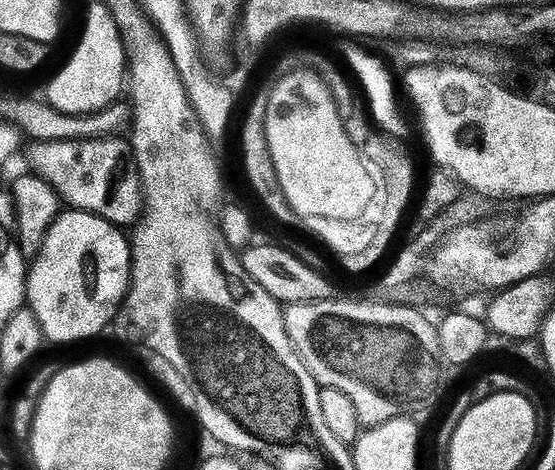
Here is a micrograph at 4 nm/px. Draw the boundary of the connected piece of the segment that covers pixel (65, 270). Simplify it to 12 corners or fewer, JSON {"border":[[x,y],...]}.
{"border":[[63,209],[26,274],[54,344],[113,323],[130,288],[119,225]]}

